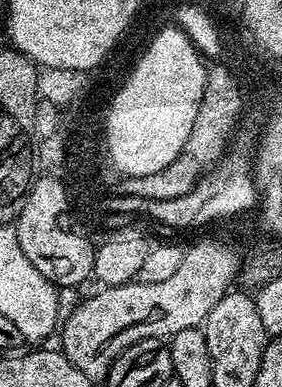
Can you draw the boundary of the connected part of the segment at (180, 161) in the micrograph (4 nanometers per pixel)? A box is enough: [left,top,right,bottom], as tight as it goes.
[115,61,243,199]

